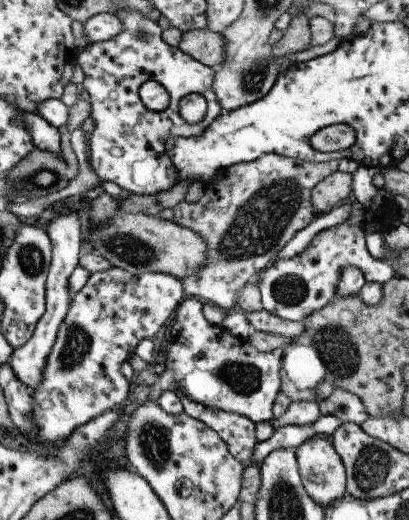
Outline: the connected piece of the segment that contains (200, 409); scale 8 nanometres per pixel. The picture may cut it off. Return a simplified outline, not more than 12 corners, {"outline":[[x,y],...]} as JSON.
{"outline":[[179,394],[183,412],[226,443],[242,465],[252,463],[256,424],[248,417]]}

